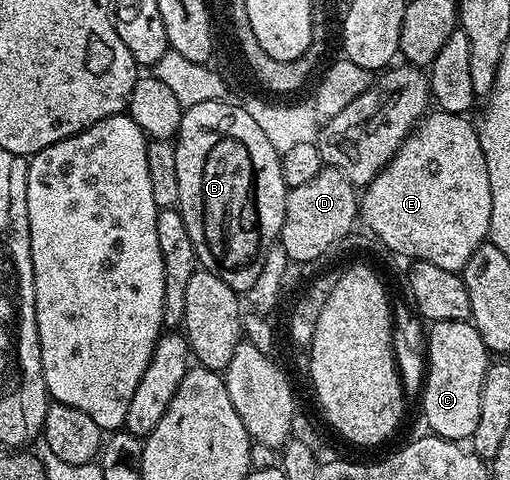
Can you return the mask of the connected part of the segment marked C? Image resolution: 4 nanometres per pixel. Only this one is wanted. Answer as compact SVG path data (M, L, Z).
M469 320L433 322L428 328L426 342L428 371L420 393L422 416L431 433L445 440L466 442L480 422L480 390L484 386L484 374L488 353L480 334Z

